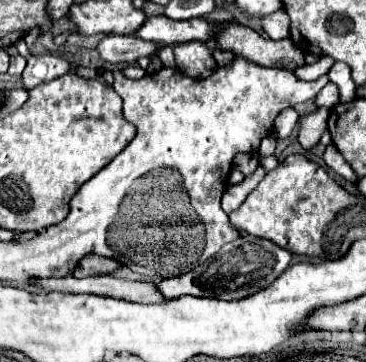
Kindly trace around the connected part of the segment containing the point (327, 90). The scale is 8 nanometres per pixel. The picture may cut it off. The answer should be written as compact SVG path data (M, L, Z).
M327 83L317 95L317 107L335 107L339 103L339 89L335 83Z

